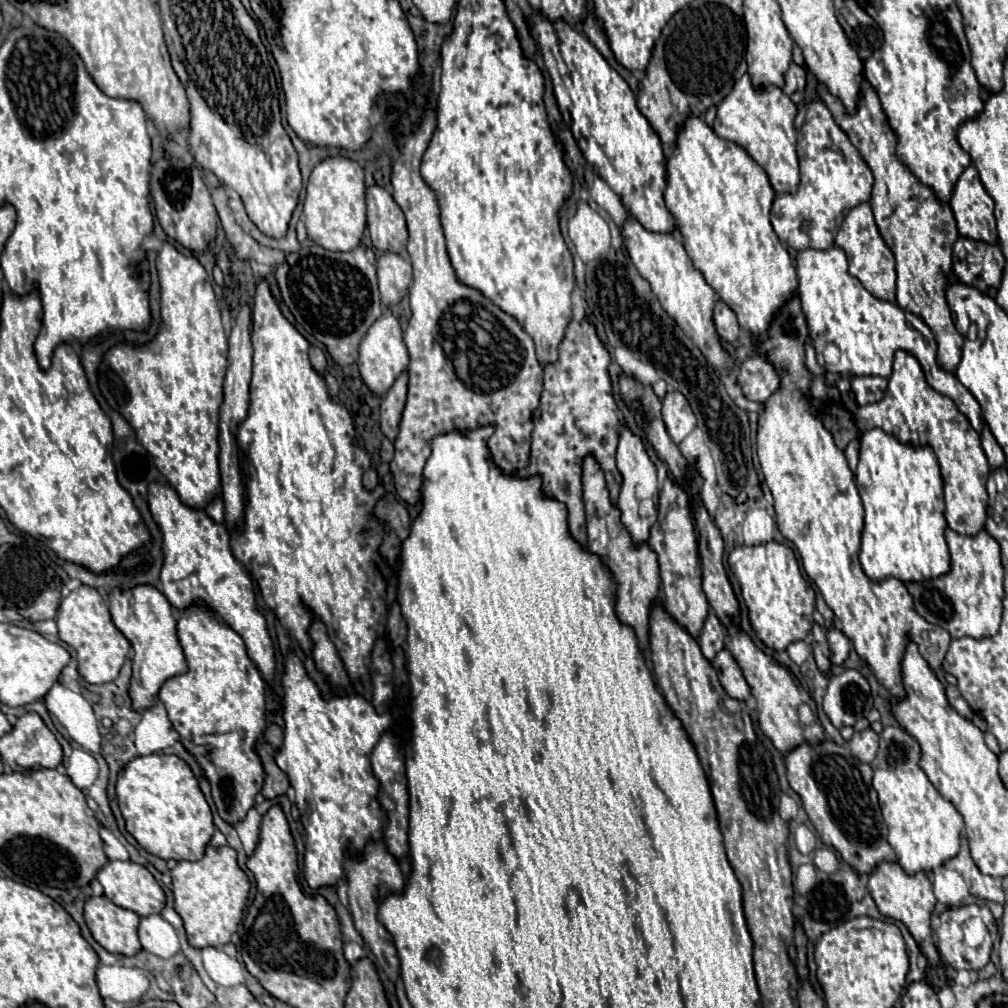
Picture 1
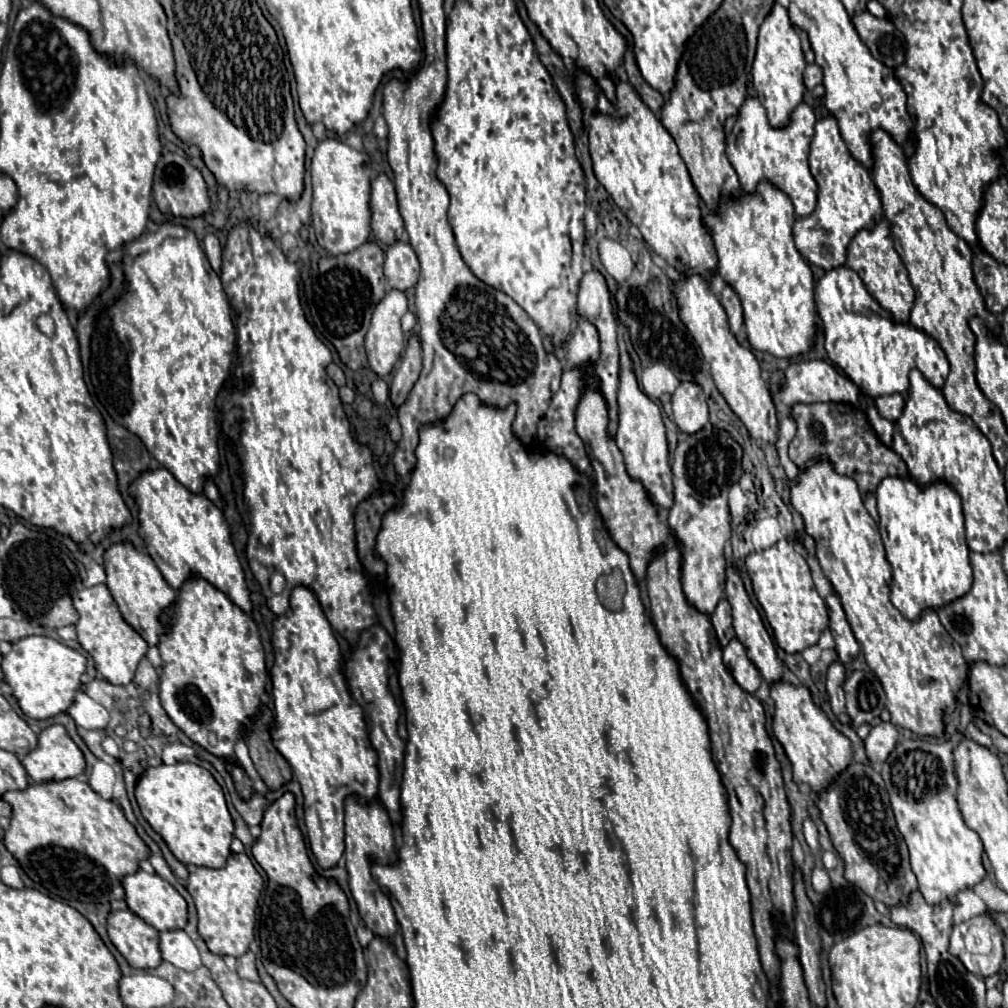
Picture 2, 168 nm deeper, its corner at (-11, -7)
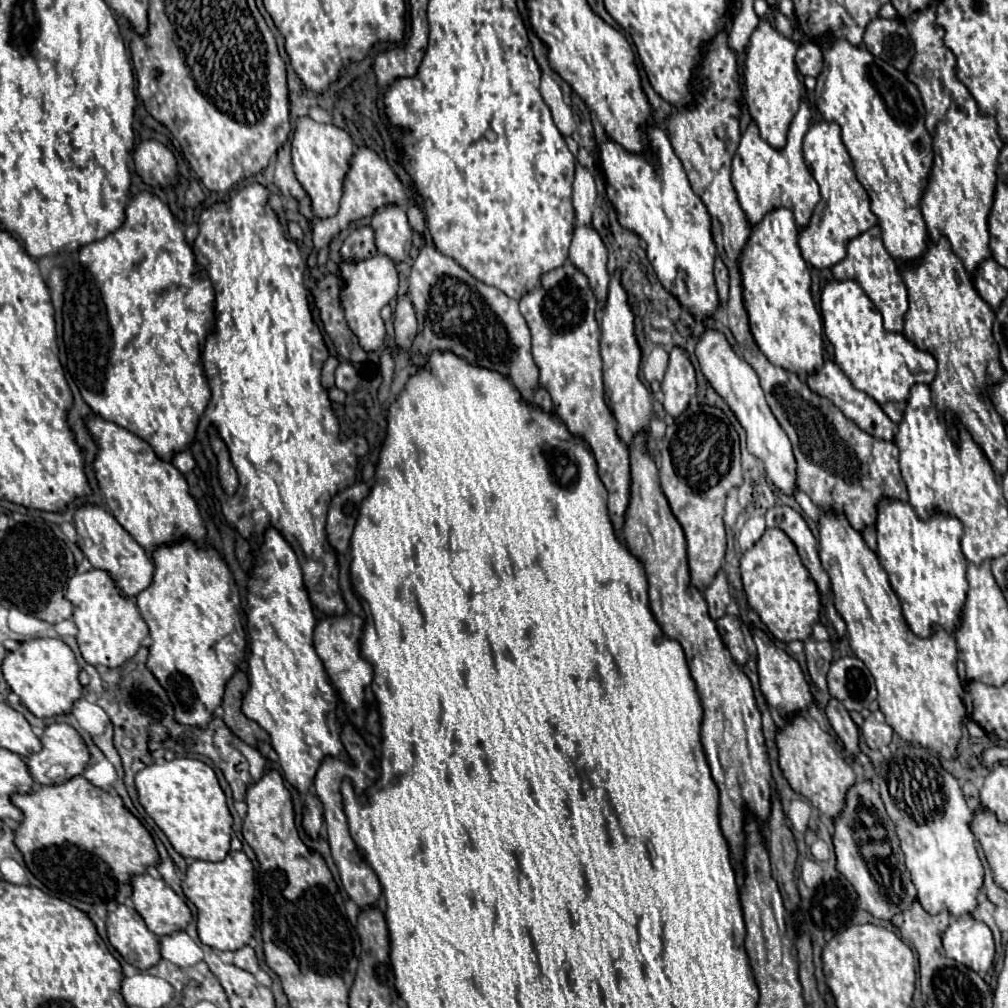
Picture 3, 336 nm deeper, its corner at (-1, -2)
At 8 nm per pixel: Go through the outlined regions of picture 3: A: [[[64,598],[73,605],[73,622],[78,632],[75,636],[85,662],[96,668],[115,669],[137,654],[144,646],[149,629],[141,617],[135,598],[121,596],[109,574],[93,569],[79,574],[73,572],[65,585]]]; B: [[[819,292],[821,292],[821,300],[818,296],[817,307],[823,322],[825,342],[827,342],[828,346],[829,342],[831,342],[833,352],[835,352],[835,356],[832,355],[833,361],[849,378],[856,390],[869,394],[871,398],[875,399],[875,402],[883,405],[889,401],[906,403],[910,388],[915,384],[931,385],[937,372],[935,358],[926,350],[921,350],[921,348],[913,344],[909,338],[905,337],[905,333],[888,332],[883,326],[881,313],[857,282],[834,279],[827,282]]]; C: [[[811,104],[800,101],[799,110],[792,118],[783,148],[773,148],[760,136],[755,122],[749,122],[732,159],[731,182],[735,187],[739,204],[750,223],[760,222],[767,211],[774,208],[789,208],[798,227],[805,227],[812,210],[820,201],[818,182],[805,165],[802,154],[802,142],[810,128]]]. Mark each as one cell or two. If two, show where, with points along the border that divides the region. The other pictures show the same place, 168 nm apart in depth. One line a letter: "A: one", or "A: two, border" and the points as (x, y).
A: one
B: one
C: one

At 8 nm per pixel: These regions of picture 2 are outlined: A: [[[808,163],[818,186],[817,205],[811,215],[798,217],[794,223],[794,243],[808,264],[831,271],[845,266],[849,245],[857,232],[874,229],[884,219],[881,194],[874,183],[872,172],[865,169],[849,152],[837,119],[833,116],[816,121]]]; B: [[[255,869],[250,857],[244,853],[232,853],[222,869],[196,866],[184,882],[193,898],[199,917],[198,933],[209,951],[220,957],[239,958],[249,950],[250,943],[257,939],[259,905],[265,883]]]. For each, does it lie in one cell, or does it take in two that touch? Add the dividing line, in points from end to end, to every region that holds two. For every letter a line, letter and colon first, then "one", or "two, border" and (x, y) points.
A: one
B: one

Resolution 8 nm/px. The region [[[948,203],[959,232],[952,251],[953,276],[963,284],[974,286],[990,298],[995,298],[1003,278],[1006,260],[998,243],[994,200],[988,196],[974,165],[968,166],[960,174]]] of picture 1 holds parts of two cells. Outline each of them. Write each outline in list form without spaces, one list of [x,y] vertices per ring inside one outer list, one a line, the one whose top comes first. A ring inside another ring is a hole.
[[[974,165],[958,177],[948,201],[957,223],[959,236],[998,243],[994,200],[988,196]]]
[[[959,236],[953,246],[953,276],[990,298],[995,298],[998,293],[1005,264],[999,243],[989,244]]]

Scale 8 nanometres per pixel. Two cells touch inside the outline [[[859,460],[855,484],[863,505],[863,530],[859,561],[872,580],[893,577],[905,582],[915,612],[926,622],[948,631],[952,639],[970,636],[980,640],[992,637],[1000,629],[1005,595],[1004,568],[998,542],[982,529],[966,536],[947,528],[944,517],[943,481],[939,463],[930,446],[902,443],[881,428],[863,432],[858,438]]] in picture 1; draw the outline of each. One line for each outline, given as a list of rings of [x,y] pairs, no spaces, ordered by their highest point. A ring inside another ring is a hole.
[[[877,427],[858,438],[858,455],[855,484],[864,511],[859,549],[863,572],[872,580],[893,577],[902,582],[946,574],[950,570],[950,554],[945,540],[943,481],[932,448],[902,443]]]
[[[945,528],[950,554],[950,570],[942,576],[919,582],[905,582],[915,612],[926,622],[948,631],[952,639],[970,636],[980,640],[992,637],[1000,629],[1005,595],[1004,568],[998,542],[982,529],[966,536]]]

